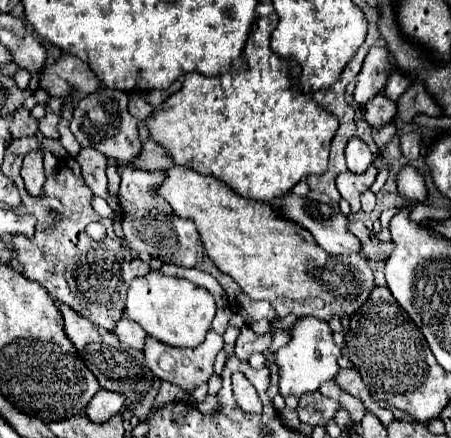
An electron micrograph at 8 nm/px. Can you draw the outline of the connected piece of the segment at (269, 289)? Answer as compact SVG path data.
M174 165L158 194L168 200L180 218L196 224L206 254L214 264L232 276L252 300L268 300L282 318L296 314L328 322L332 316L352 316L374 288L374 272L360 252L330 256L314 244L310 232L278 220L270 204L242 198L212 176Z

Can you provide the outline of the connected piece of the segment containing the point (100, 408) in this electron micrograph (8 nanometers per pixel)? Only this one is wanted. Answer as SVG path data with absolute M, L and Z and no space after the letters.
M96 392L94 398L90 400L90 404L86 406L84 410L84 416L90 420L90 422L106 422L110 420L114 414L118 414L122 410L122 396L118 396L116 392Z

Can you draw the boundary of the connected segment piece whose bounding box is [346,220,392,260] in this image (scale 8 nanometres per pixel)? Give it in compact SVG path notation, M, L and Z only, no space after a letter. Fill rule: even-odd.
M352 220L348 226L348 232L352 232L360 244L362 244L362 254L366 254L370 260L386 260L390 256L390 242L380 242L360 220Z

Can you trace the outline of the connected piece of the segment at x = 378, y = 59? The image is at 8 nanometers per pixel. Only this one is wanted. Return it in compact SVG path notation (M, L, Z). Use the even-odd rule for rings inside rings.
M374 46L370 48L360 74L356 76L356 90L354 90L354 102L360 108L366 108L366 104L384 90L386 84L386 76L390 70L390 62L388 62L388 50Z

